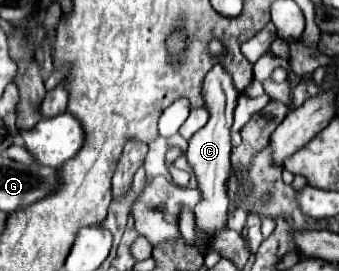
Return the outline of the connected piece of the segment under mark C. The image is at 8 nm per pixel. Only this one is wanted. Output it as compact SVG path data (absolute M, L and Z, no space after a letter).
M214 65L204 77L202 95L204 95L204 107L210 113L210 121L198 133L192 135L184 157L196 175L196 185L200 191L200 201L194 207L194 215L196 215L194 245L200 251L200 255L206 255L210 251L212 237L216 237L226 227L226 221L228 221L228 205L230 205L228 179L230 179L230 149L232 149L230 127L234 121L234 109L238 105L240 91L234 87L232 75L222 65Z

